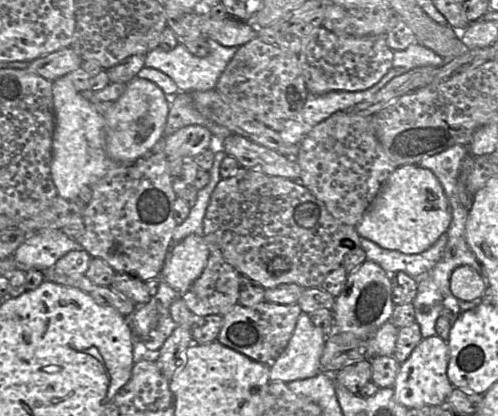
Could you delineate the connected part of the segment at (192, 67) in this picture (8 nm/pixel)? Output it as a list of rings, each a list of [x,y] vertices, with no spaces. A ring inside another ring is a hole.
[[[211,38],[206,41],[209,53],[205,57],[191,54],[182,44],[178,44],[171,51],[165,51],[158,45],[146,54],[144,67],[155,68],[165,73],[176,83],[178,89],[185,93],[214,89],[226,66],[236,54],[238,47],[226,47]]]

